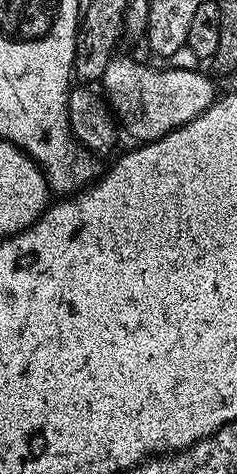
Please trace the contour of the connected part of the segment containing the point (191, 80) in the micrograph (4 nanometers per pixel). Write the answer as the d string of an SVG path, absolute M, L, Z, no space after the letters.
M120 57L110 59L103 86L120 126L125 126L131 138L141 139L137 141L142 144L161 139L184 123L190 123L202 115L219 95L216 85L201 71L192 71L189 67L165 67L160 71L157 67Z

